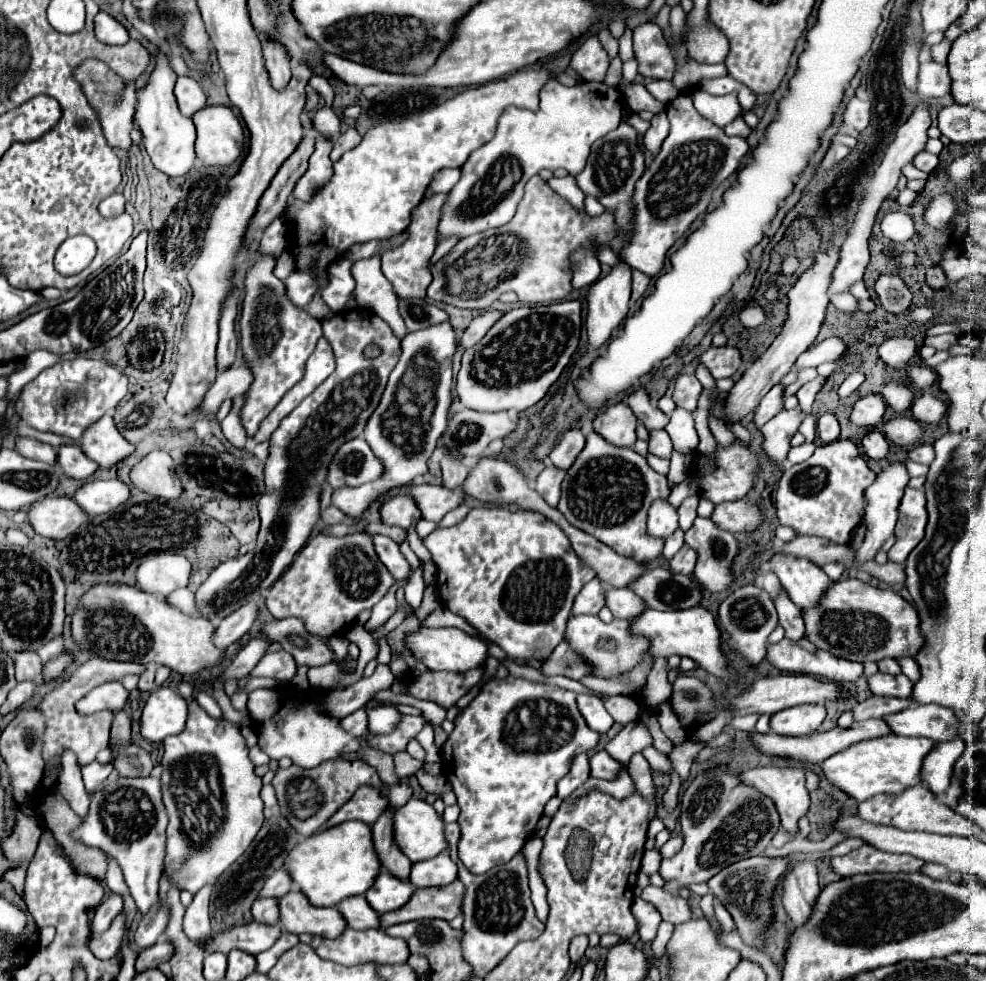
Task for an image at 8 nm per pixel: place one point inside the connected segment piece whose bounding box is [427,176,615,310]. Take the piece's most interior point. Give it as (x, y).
(530, 256)

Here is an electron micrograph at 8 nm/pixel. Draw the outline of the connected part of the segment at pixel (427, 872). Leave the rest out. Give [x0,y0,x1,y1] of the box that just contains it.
[409,852,457,888]

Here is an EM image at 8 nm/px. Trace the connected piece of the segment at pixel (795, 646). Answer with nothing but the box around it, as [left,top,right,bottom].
[765,638,861,684]

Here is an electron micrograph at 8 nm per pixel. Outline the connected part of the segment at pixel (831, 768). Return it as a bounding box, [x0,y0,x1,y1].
[821,734,935,802]

